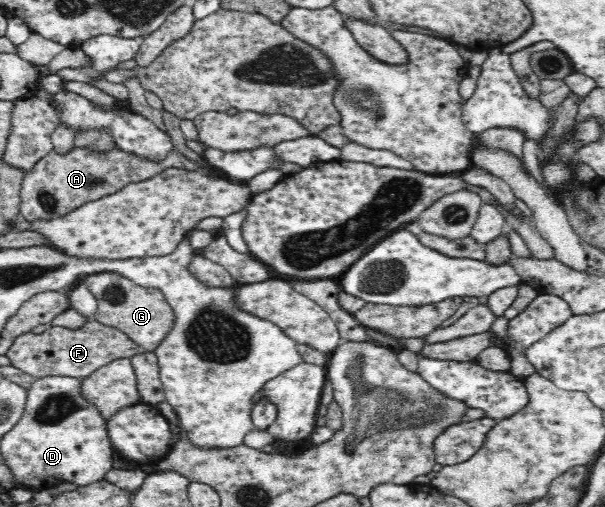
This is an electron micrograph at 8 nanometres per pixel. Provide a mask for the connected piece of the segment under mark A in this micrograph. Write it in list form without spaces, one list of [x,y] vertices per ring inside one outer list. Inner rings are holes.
[[[116,145],[103,152],[74,147],[62,155],[52,150],[25,173],[21,183],[19,213],[28,221],[62,217],[85,203],[113,194],[129,183],[146,181],[168,168],[196,171],[199,166],[176,149],[170,150],[159,162],[130,154]]]

